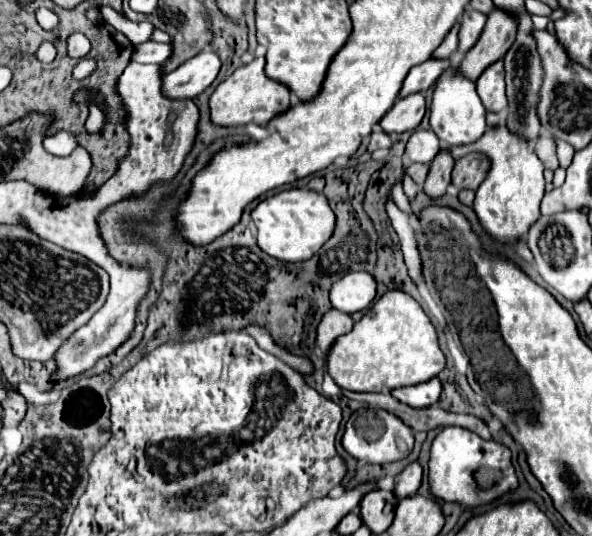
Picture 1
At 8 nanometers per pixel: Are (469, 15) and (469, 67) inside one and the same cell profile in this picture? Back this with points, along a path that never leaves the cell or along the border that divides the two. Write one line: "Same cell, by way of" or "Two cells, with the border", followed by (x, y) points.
Two cells, with the border (465, 55), (478, 42), (486, 26), (487, 16)

